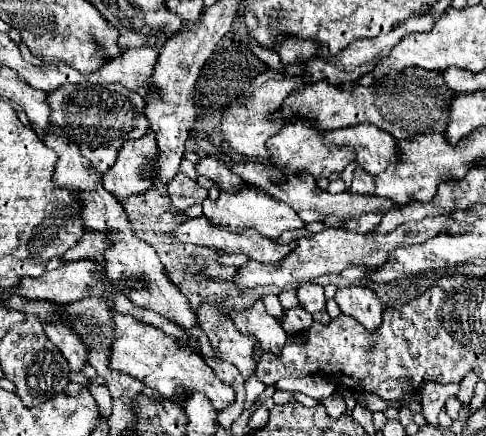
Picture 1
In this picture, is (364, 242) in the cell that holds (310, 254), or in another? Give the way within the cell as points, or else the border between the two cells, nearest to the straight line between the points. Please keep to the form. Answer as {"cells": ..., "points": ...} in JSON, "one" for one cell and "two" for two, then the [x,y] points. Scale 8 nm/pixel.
{"cells":"one","points":[[337,243]]}

